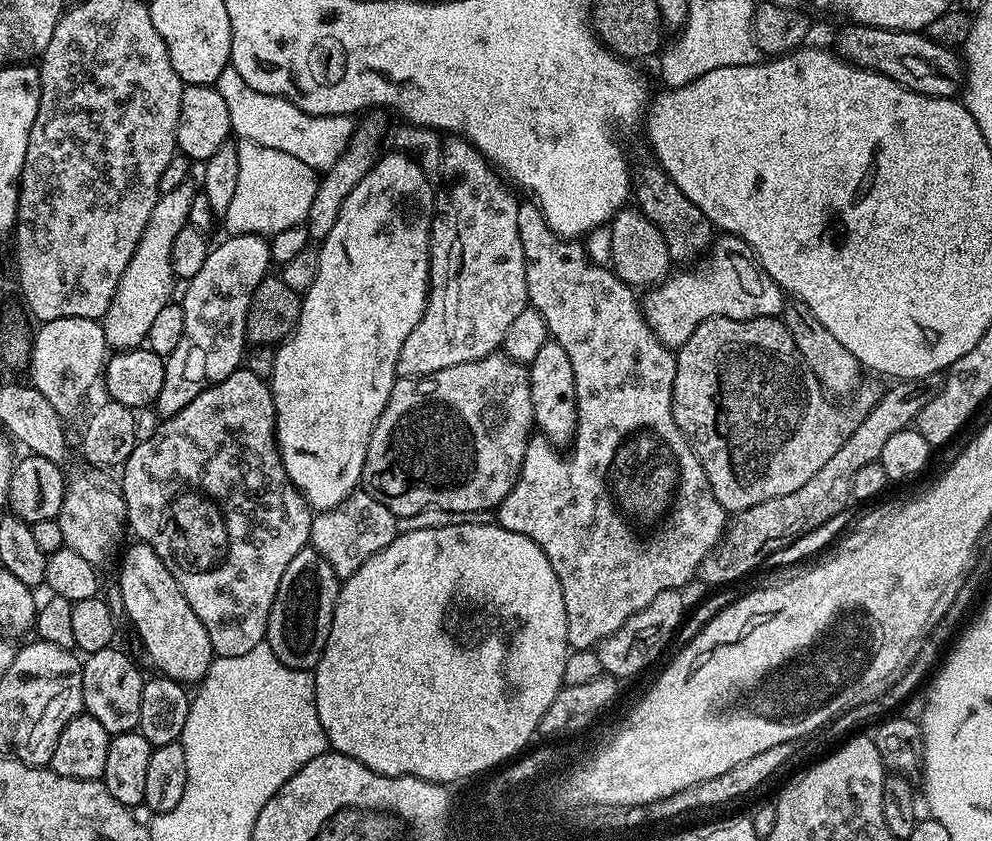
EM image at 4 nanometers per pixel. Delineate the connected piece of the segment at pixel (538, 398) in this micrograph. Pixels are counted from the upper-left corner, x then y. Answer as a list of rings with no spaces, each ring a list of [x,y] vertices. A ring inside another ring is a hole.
[[[549,338],[534,354],[531,364],[527,365],[530,378],[530,402],[532,419],[539,435],[545,436],[557,446],[571,445],[576,435],[576,391],[574,390],[574,370],[570,366],[570,354],[562,350],[558,341]]]

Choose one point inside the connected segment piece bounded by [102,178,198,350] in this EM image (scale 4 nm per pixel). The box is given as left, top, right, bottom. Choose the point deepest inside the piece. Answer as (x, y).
(145, 288)

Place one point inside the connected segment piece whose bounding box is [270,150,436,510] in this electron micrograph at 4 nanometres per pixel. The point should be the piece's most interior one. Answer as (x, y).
(332, 377)

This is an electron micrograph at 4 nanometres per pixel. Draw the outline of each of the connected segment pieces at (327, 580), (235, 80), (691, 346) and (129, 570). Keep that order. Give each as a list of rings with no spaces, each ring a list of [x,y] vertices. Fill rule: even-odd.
[[[309,546],[298,550],[298,554],[294,554],[290,566],[286,566],[286,574],[282,574],[282,582],[278,582],[278,594],[274,594],[274,606],[270,610],[268,619],[266,643],[270,646],[270,650],[274,650],[278,662],[282,662],[288,668],[315,669],[328,641],[341,583],[341,577],[334,574],[330,562],[326,562],[326,558],[318,554],[318,550]]]
[[[229,66],[222,70],[214,87],[222,94],[222,102],[226,102],[226,111],[230,114],[230,126],[240,140],[258,142],[258,146],[270,146],[270,150],[282,150],[282,154],[290,154],[306,162],[306,166],[317,170],[326,170],[334,166],[334,162],[346,150],[348,140],[354,131],[352,116],[311,116],[298,106],[280,96],[262,94],[246,82],[242,82],[242,74]]]
[[[715,316],[702,322],[698,326],[698,330],[694,330],[694,334],[690,334],[690,338],[686,338],[684,345],[676,352],[672,413],[676,424],[700,460],[702,470],[710,482],[710,490],[714,494],[714,498],[718,498],[725,513],[735,514],[750,506],[758,506],[758,502],[766,502],[770,498],[782,498],[782,494],[794,494],[794,490],[798,490],[798,486],[806,486],[806,482],[810,482],[810,478],[814,478],[814,474],[818,474],[818,470],[822,470],[822,466],[826,466],[826,462],[830,462],[830,458],[834,458],[838,446],[842,446],[844,439],[864,421],[866,413],[876,404],[878,392],[872,388],[863,388],[861,387],[855,393],[854,399],[856,401],[849,408],[835,408],[831,404],[833,401],[820,387],[818,378],[806,366],[802,354],[798,354],[798,346],[794,346],[794,338],[790,338],[783,319],[763,316],[757,320],[735,320],[734,318]]]
[[[136,542],[133,545],[133,548],[124,556],[124,565],[120,568],[120,578],[118,578],[122,599],[125,602],[124,616],[136,627],[136,632],[140,635],[140,640],[144,643],[149,658],[160,667],[157,669],[163,675],[185,686],[199,685],[214,659],[210,638],[206,634],[206,626],[202,626],[202,622],[198,622],[198,614],[190,610],[190,602],[186,602],[184,591],[178,586],[174,574],[166,570],[162,558],[154,554],[149,544]]]

